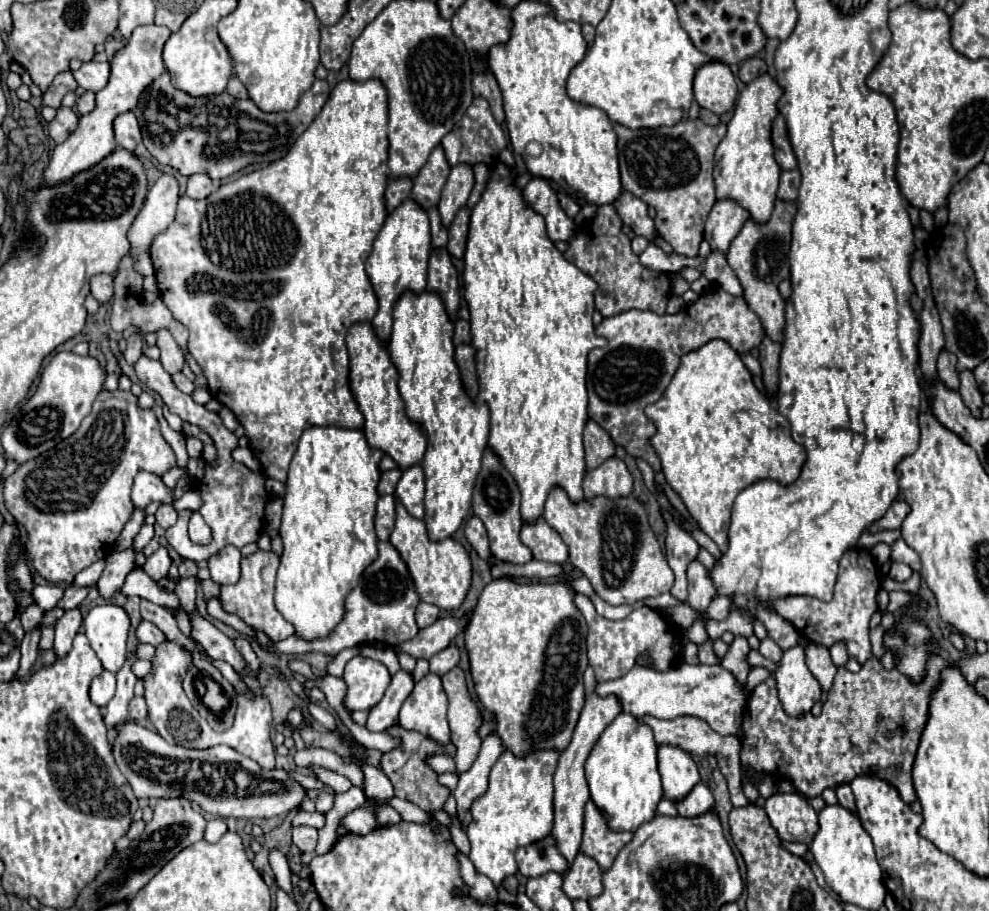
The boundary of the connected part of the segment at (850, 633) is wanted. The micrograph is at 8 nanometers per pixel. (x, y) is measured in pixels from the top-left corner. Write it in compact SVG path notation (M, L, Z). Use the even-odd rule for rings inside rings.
M851 548L843 554L835 584L835 594L829 602L821 602L813 596L793 596L793 598L777 598L773 602L773 610L791 622L809 642L831 648L837 642L845 642L847 652L859 664L865 664L871 658L871 642L869 642L869 620L879 610L877 592L881 590L879 568L875 558L865 548Z

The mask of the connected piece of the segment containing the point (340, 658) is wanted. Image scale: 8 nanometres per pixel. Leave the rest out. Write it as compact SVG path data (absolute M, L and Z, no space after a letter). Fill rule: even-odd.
M349 648L349 650L339 652L339 654L329 662L329 666L327 666L329 674L341 678L341 676L343 676L343 670L345 670L345 664L347 664L353 656L357 656L357 654L359 654L359 648Z

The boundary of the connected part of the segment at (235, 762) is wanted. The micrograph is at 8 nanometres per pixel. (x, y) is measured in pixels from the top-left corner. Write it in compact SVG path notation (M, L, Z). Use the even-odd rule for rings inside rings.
M131 720L117 726L113 756L137 798L183 796L201 804L205 812L223 818L273 818L299 808L305 800L305 788L293 780L287 770L263 770L257 762L237 754L237 750L229 746L213 746L207 750L171 746L153 730L147 730Z

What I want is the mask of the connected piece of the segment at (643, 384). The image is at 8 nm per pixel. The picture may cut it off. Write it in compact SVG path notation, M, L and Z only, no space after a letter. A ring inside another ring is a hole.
M709 288L697 302L685 306L677 314L659 316L651 310L633 308L603 318L595 328L595 334L603 336L607 346L589 352L589 418L599 422L611 434L615 444L625 446L631 456L643 458L655 472L661 472L661 460L651 446L655 424L645 416L645 408L661 398L677 372L681 356L713 338L727 340L739 354L743 354L761 344L765 330L743 298L731 296L721 288Z

